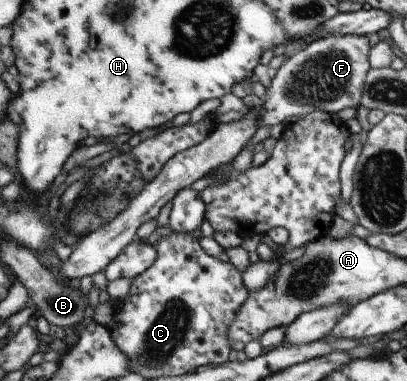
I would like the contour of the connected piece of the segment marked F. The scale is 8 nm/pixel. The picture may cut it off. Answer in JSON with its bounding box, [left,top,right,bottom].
[259,34,372,128]

